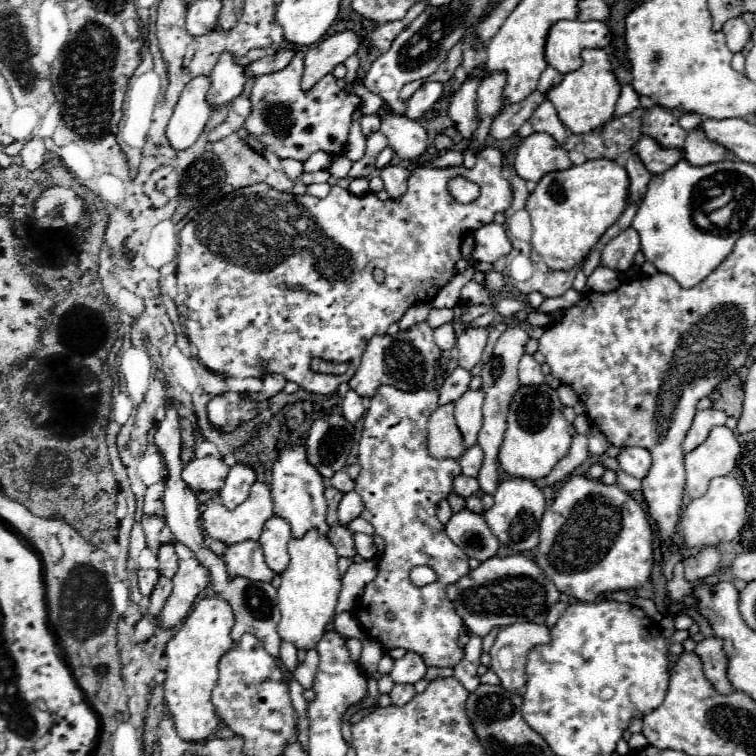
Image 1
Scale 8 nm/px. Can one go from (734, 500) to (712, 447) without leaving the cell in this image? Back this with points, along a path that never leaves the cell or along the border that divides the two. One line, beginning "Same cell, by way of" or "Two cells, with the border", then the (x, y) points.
Two cells, with the border (687, 500), (703, 497), (707, 493), (707, 490), (709, 489), (709, 484), (711, 483), (711, 480), (714, 480), (718, 477), (730, 475)

